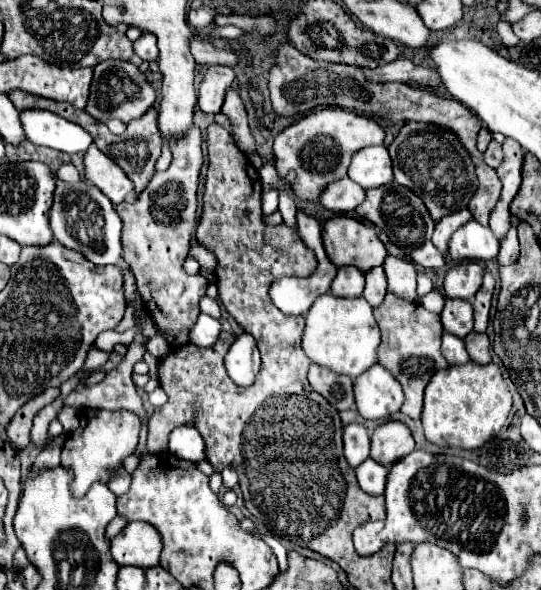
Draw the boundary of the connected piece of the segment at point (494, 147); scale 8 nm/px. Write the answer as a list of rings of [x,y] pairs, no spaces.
[[[491,140],[489,148],[487,148],[487,152],[485,152],[483,156],[485,156],[485,162],[487,162],[491,168],[497,168],[497,166],[503,162],[503,148],[501,148],[501,144],[495,142],[495,140]]]

